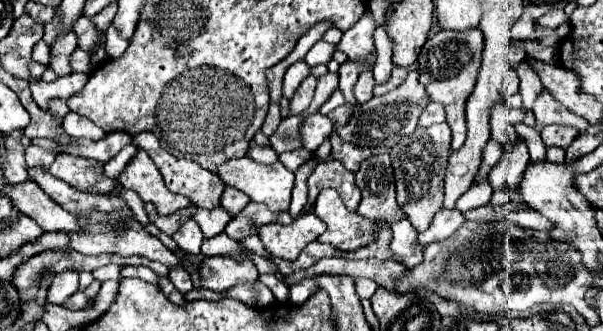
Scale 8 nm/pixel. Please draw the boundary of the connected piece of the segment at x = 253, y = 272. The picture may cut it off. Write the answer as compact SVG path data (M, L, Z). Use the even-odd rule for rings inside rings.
M241 247L241 251L243 251L243 263L237 263L235 259L227 259L227 257L207 257L207 259L203 261L203 267L199 269L201 287L211 289L211 291L225 291L225 289L233 287L233 285L239 283L239 281L255 281L259 273L257 273L257 269L253 267L253 263L251 263L251 259L249 259L251 253L245 251L243 247Z

